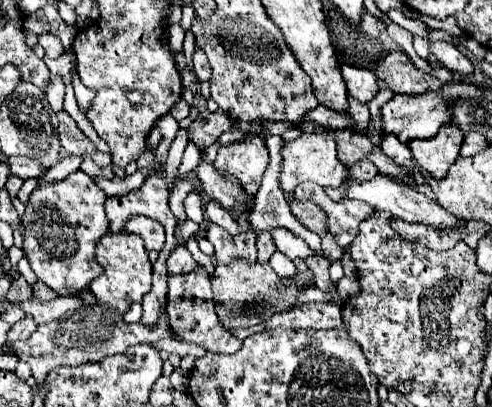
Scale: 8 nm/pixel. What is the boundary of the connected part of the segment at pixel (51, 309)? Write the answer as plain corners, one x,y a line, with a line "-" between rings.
64,296
64,298
54,298
50,301
28,300
24,304
20,304
20,308
24,308
26,314
32,314
38,325
44,322
52,322
56,320
60,314
68,312
68,310
76,310
80,306
86,306
86,302
80,296

